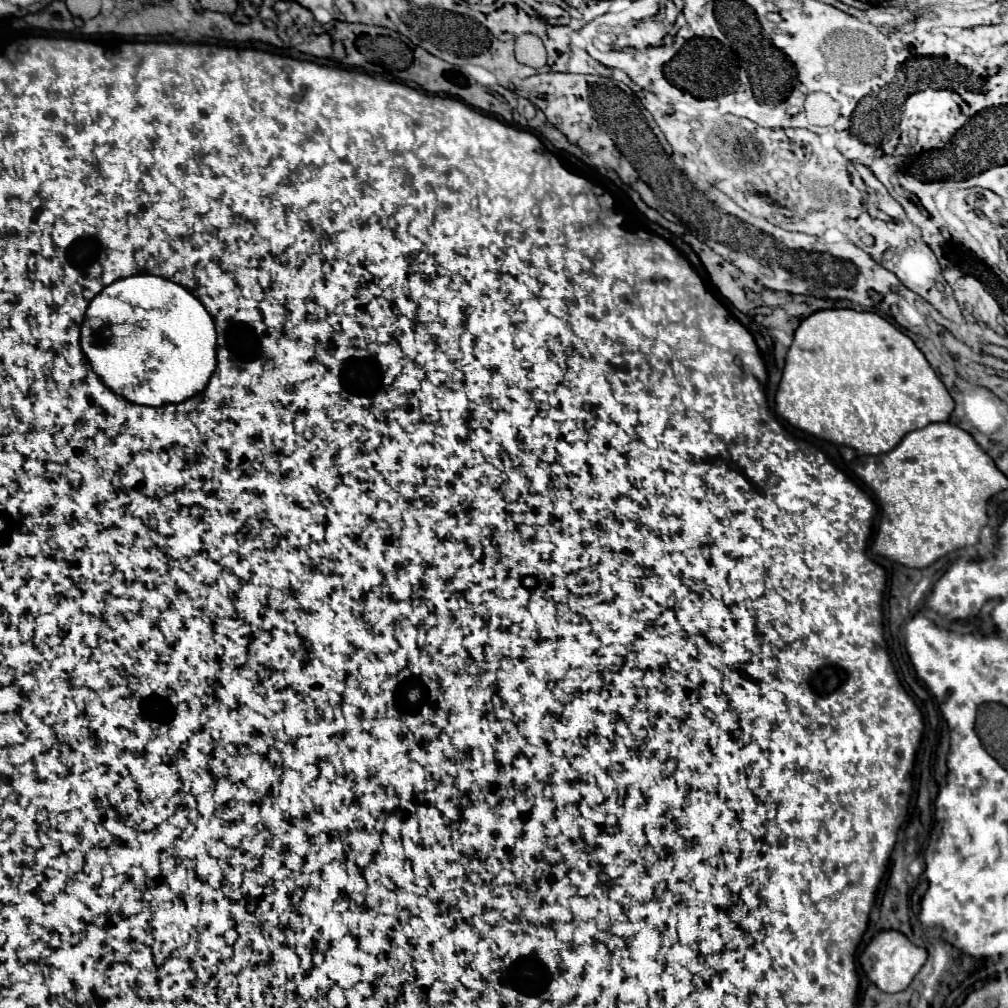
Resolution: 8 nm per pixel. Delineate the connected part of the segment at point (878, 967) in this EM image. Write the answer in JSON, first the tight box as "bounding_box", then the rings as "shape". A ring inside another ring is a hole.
{"bounding_box":[860,930,928,994],"shape":[[[882,930],[864,948],[864,952],[860,956],[860,962],[862,962],[862,968],[864,968],[866,976],[880,990],[894,994],[894,992],[904,990],[912,982],[912,978],[916,976],[916,972],[924,966],[926,956],[928,956],[926,954],[926,948],[912,944],[902,932],[898,932],[898,930]]]}

